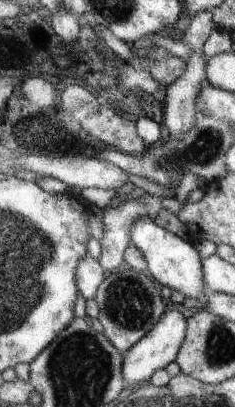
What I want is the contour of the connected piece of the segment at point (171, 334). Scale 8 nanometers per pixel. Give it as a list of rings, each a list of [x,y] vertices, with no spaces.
[[[170,305],[163,319],[153,327],[141,341],[138,341],[129,351],[124,354],[124,376],[127,387],[130,388],[151,381],[151,377],[166,369],[166,367],[176,361],[184,339],[187,337],[188,318],[191,312],[186,312],[181,305]]]

